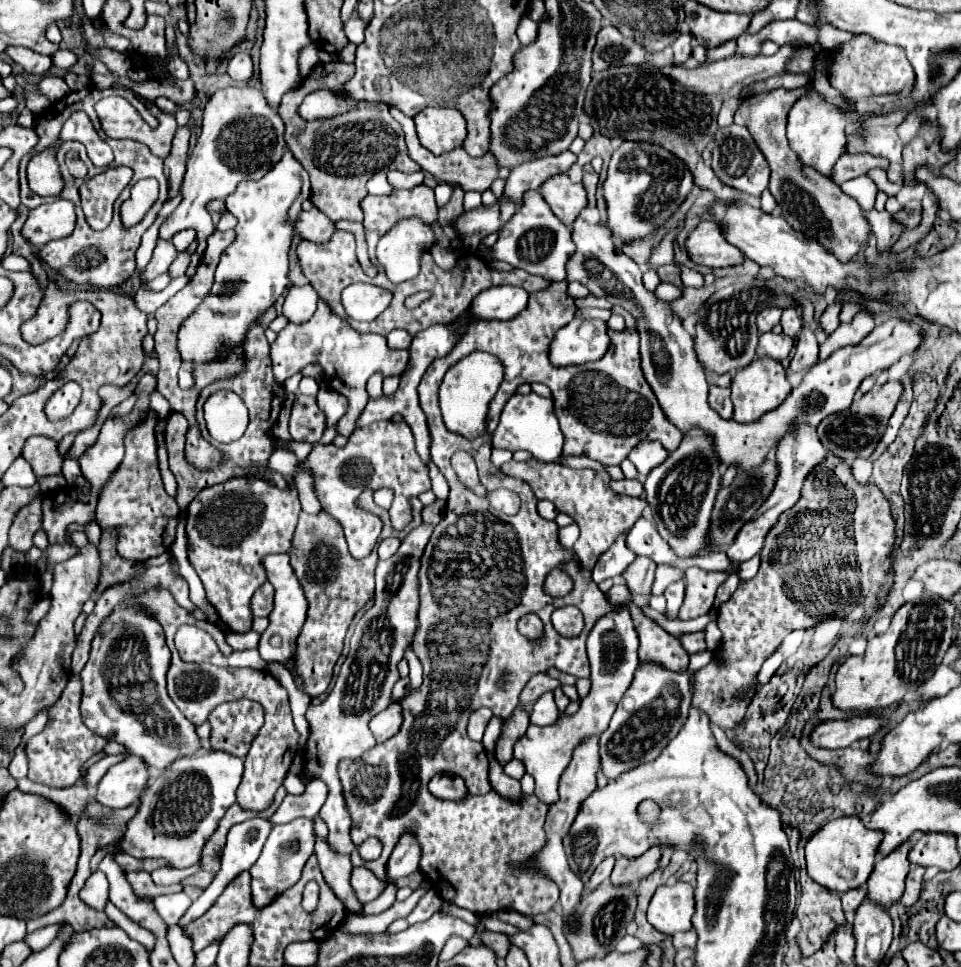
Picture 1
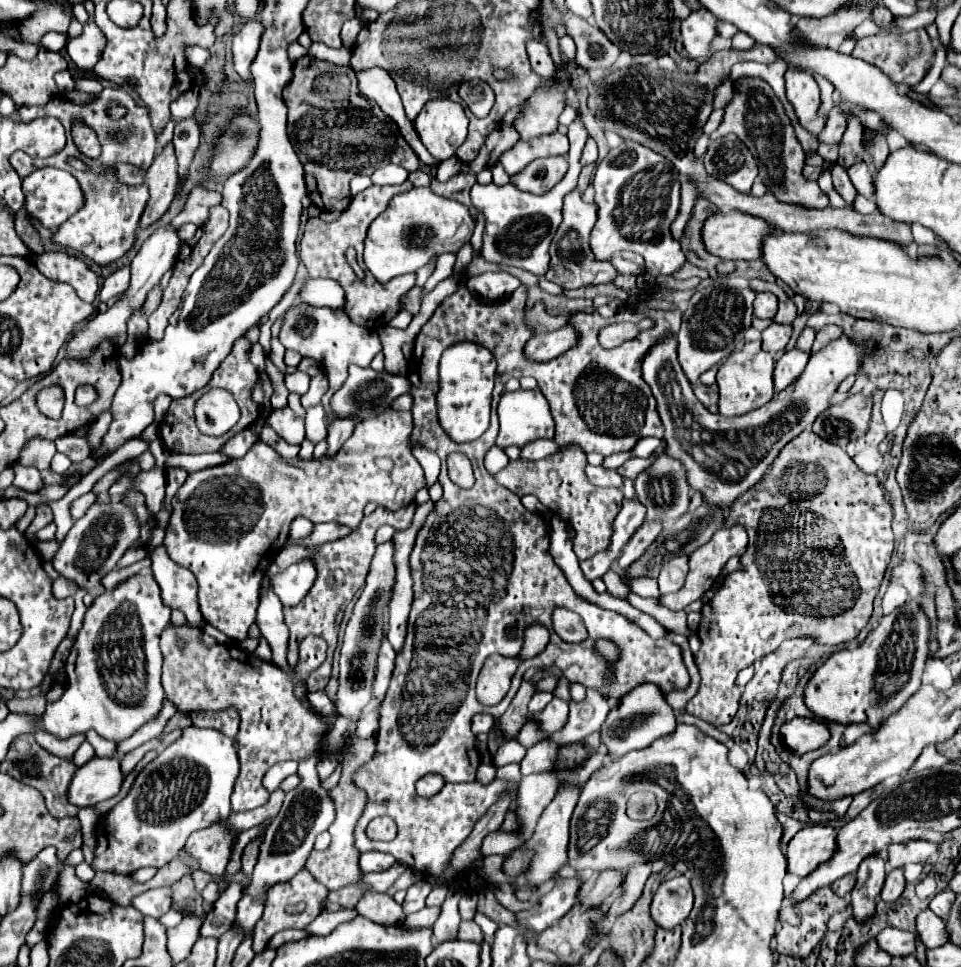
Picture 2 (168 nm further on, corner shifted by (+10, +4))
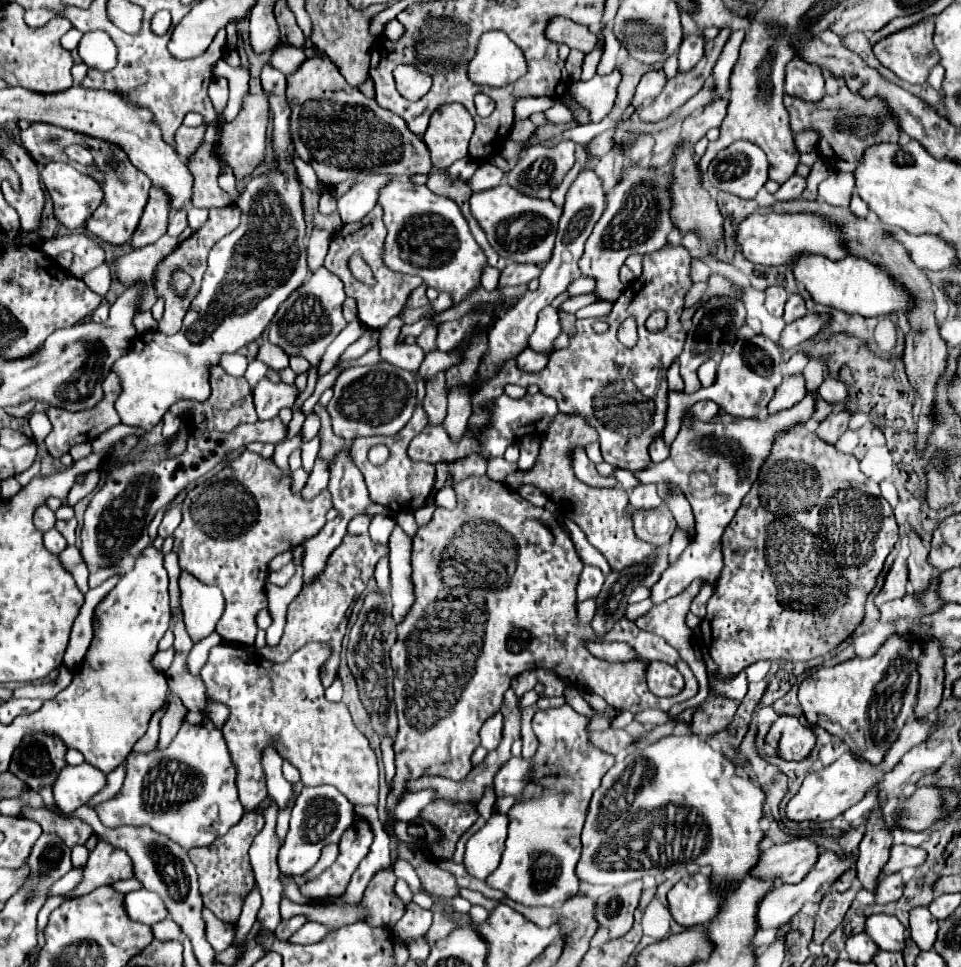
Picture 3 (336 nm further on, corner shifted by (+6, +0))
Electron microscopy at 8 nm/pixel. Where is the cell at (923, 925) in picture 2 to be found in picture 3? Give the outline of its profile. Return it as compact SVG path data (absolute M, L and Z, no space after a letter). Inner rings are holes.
M920 906L910 912L910 936L920 950L930 950L934 946L934 938L938 936L938 920L928 908Z

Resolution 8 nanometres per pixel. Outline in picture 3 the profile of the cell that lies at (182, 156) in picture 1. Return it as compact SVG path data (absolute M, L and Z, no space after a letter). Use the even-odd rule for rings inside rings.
M152 186L148 204L132 236L132 246L142 248L146 244L156 242L160 236L164 236L168 228L168 214L170 214L170 194L158 190L158 186Z

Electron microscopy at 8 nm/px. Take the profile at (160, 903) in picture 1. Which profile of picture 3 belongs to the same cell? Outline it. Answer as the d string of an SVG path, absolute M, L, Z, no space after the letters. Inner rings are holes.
M142 888L138 892L130 892L126 894L126 912L132 920L136 922L144 922L148 926L154 926L156 922L164 920L168 916L168 910L162 902L162 898L158 898L158 894Z

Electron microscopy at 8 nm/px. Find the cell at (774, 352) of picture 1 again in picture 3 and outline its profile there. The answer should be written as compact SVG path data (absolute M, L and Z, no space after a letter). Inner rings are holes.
M808 312L800 320L796 320L792 324L786 324L786 328L782 330L780 340L778 340L780 350L792 350L798 344L810 340L812 336L816 336L822 330L822 326L826 322L828 322L828 316L820 316L820 314L810 314Z

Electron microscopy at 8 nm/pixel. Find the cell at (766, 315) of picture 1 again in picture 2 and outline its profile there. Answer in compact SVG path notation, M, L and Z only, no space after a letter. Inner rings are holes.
M772 292L756 294L756 300L754 300L754 316L756 318L768 318L768 314L774 318L776 310L778 310L778 298Z

